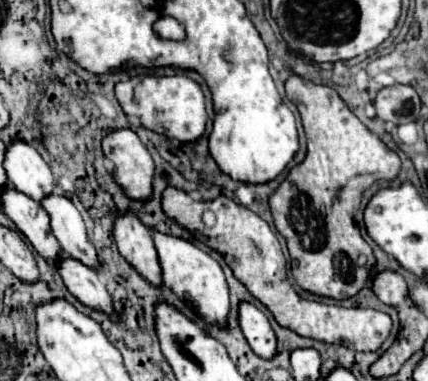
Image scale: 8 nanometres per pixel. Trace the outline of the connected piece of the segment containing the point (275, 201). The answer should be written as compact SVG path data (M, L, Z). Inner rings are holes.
M291 75L285 83L285 89L287 89L287 99L291 103L295 103L295 107L301 115L301 121L303 121L303 129L305 129L305 137L307 137L307 157L301 165L291 169L287 179L269 197L273 221L275 221L277 231L287 241L287 249L289 249L289 255L293 261L291 273L293 273L295 281L299 283L299 287L313 295L319 295L319 297L331 297L331 299L343 301L343 299L357 295L363 289L363 285L371 277L371 269L375 267L375 255L373 255L369 243L361 237L361 233L353 221L353 215L361 205L363 191L369 189L379 179L387 179L387 181L395 179L401 169L401 161L395 151L391 151L387 145L383 145L379 141L379 137L375 137L349 111L349 107L341 101L341 97L335 93L335 89L331 89L327 85L311 83L299 75Z

